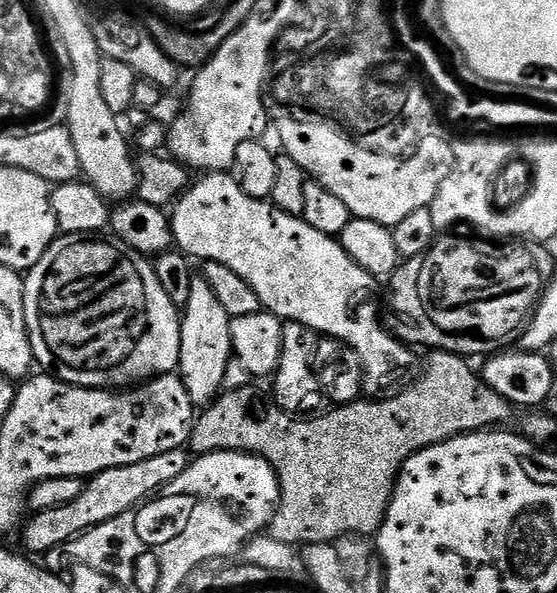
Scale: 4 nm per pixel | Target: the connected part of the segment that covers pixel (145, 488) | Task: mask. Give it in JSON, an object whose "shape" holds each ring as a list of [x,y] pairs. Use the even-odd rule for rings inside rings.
{"shape":[[[178,447],[169,449],[169,453],[157,453],[157,457],[137,461],[137,465],[121,465],[90,476],[84,482],[80,495],[69,501],[69,505],[36,511],[24,522],[21,536],[23,535],[24,545],[28,547],[26,550],[35,556],[43,555],[54,547],[62,548],[84,531],[93,529],[113,517],[121,517],[121,513],[133,509],[142,499],[148,499],[156,491],[169,485],[169,481],[177,481],[177,477],[185,473],[187,466],[189,466],[188,452]]]}

